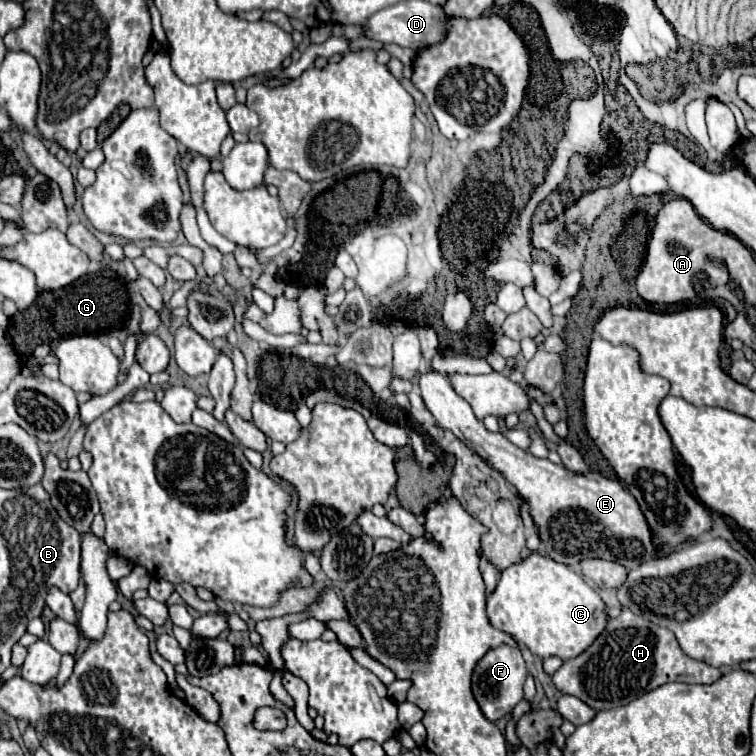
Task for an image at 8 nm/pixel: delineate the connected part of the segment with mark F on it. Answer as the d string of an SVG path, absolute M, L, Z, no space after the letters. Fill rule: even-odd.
M496 647L492 651L488 651L480 663L474 669L472 675L472 691L474 691L474 699L478 701L482 713L486 715L488 721L498 721L506 715L512 713L512 709L516 707L516 703L524 697L524 679L526 679L528 671L522 659L520 649L516 647Z

